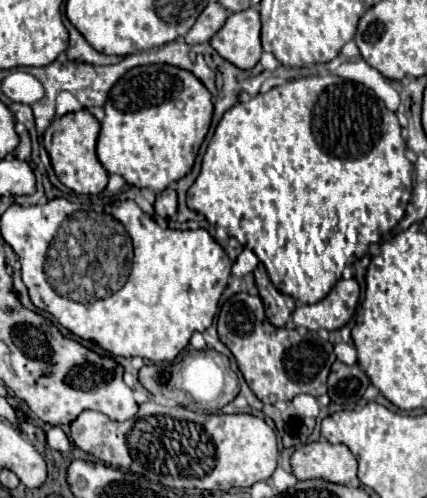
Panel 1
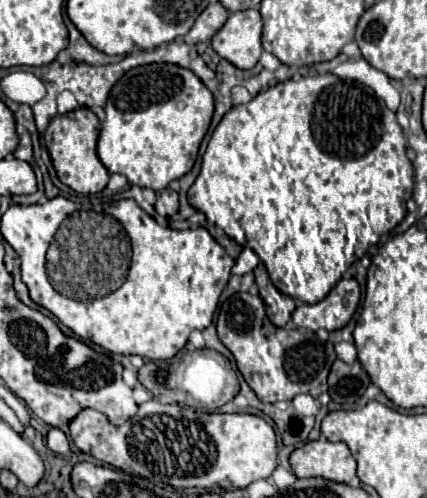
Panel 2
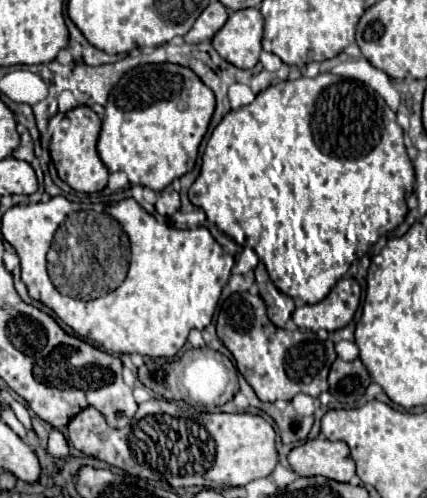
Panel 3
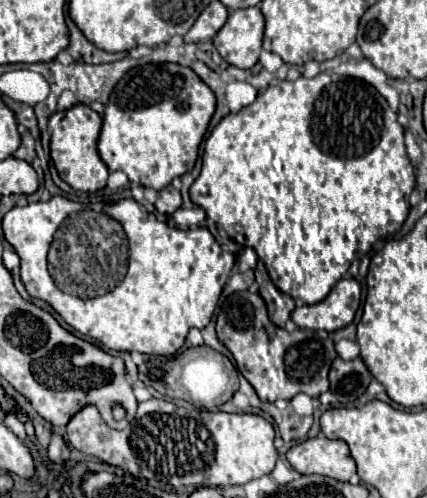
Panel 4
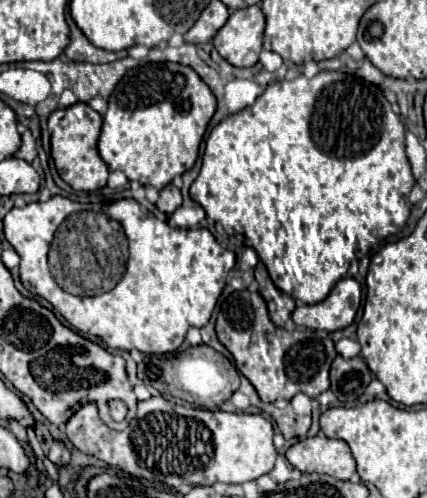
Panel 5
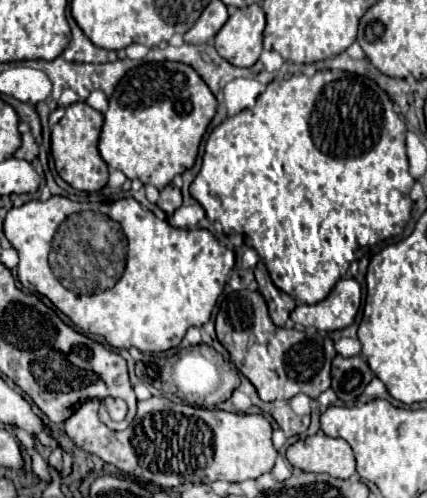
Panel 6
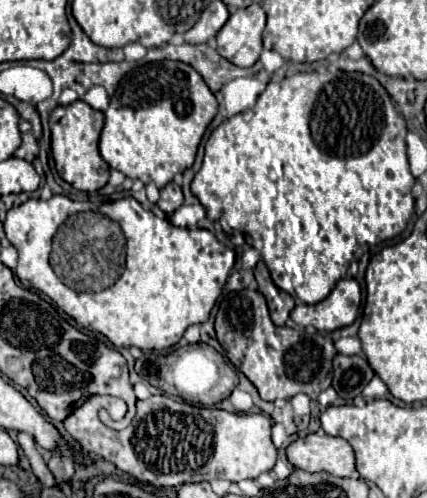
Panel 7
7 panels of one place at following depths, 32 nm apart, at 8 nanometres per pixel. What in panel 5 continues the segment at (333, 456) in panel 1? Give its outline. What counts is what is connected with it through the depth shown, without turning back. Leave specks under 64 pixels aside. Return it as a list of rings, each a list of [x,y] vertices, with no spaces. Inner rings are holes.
[[[314,436],[300,440],[286,452],[288,462],[306,474],[328,474],[338,480],[350,480],[356,474],[356,462],[344,440]]]

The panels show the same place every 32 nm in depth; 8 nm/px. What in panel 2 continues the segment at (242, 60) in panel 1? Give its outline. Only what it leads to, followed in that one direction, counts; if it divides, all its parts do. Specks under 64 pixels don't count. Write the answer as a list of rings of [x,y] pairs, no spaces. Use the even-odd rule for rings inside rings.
[[[250,8],[228,16],[224,28],[212,38],[212,48],[232,62],[236,68],[252,68],[262,54],[262,18],[260,12]]]

